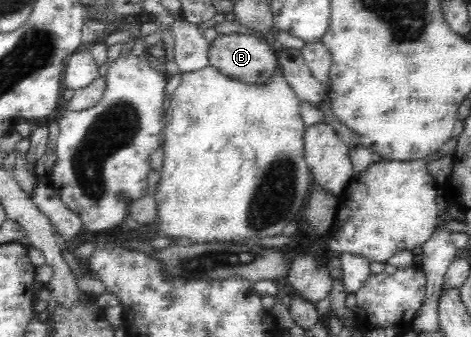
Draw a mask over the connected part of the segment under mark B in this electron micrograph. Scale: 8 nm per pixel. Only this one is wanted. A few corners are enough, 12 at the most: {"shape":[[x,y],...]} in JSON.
{"shape":[[223,32],[209,65],[233,79],[266,81],[278,66],[270,40]]}

